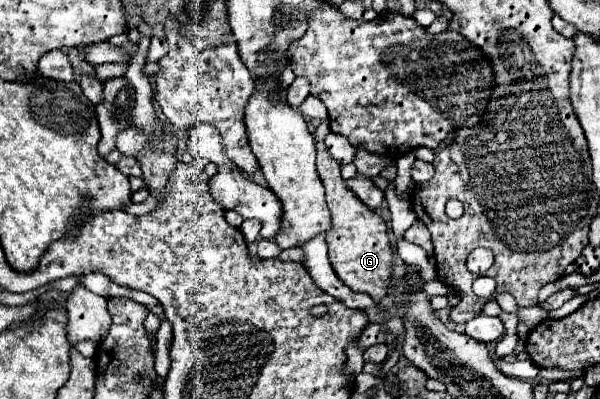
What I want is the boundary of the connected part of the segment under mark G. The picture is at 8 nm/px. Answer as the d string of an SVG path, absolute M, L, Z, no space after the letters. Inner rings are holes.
M318 146L316 168L326 188L326 202L332 216L330 230L324 234L332 268L350 290L366 292L374 300L380 300L388 290L388 280L392 278L392 248L386 234L386 224L376 212L364 206L364 202L360 202L360 198L356 198L354 192L348 190L346 180L340 176L338 160L334 160L324 146ZM336 208L342 208L342 210L336 210Z

